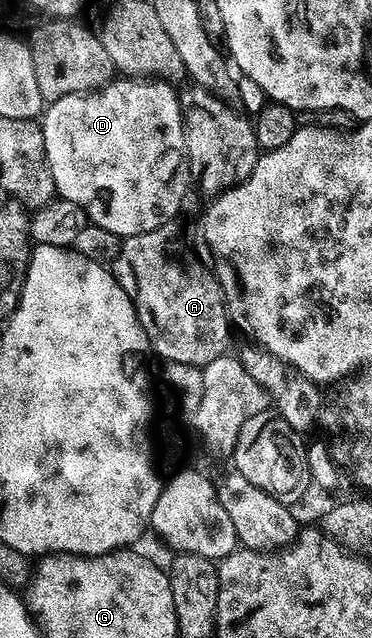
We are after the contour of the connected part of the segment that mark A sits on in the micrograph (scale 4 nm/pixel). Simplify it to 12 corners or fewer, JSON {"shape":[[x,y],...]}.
{"shape":[[160,225],[111,272],[162,362],[226,356],[217,277]]}

